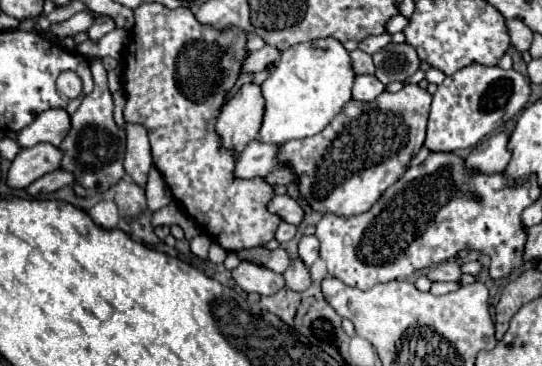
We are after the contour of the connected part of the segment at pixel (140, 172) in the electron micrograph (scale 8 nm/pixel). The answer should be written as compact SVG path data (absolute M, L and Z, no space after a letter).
M125 124L125 132L127 132L125 172L133 178L135 184L145 186L147 172L153 166L147 130L141 124Z

